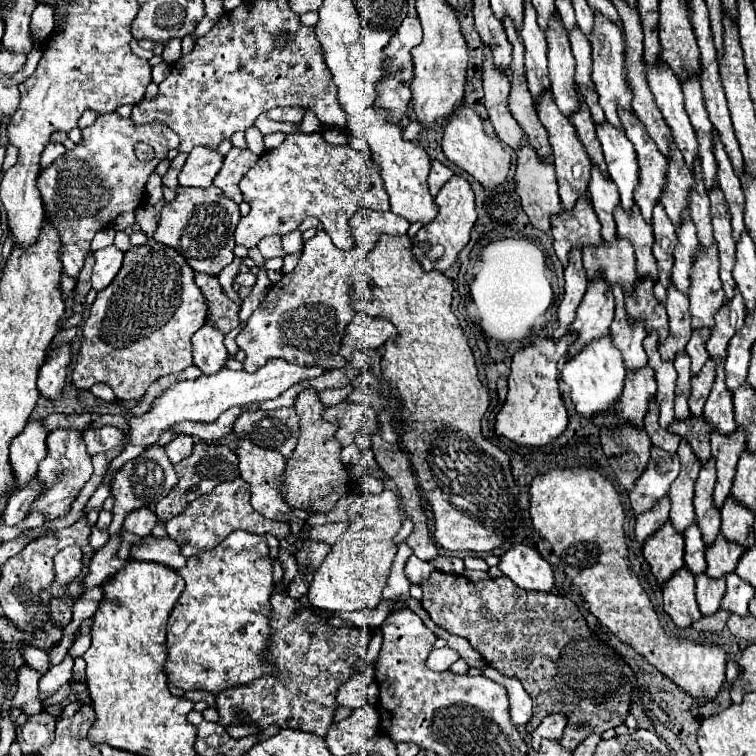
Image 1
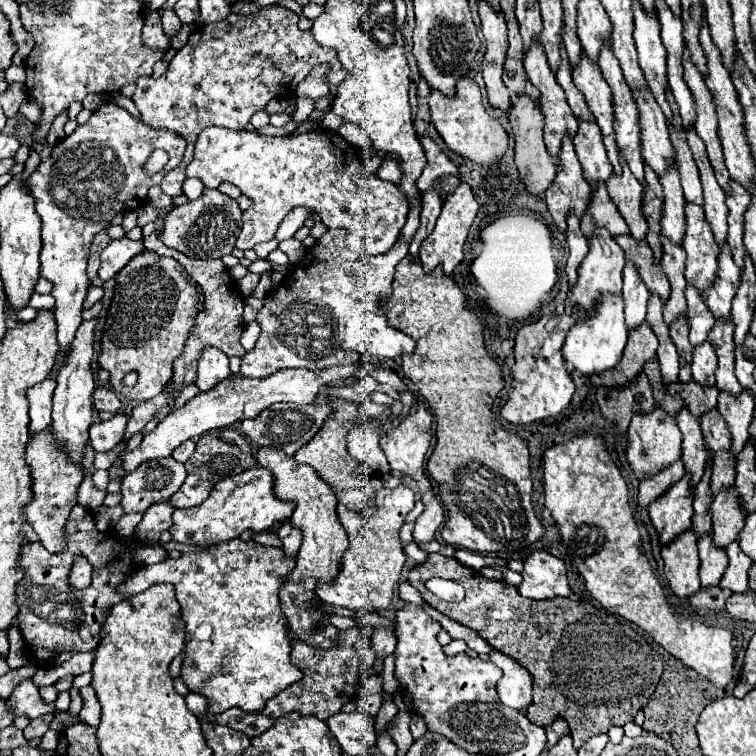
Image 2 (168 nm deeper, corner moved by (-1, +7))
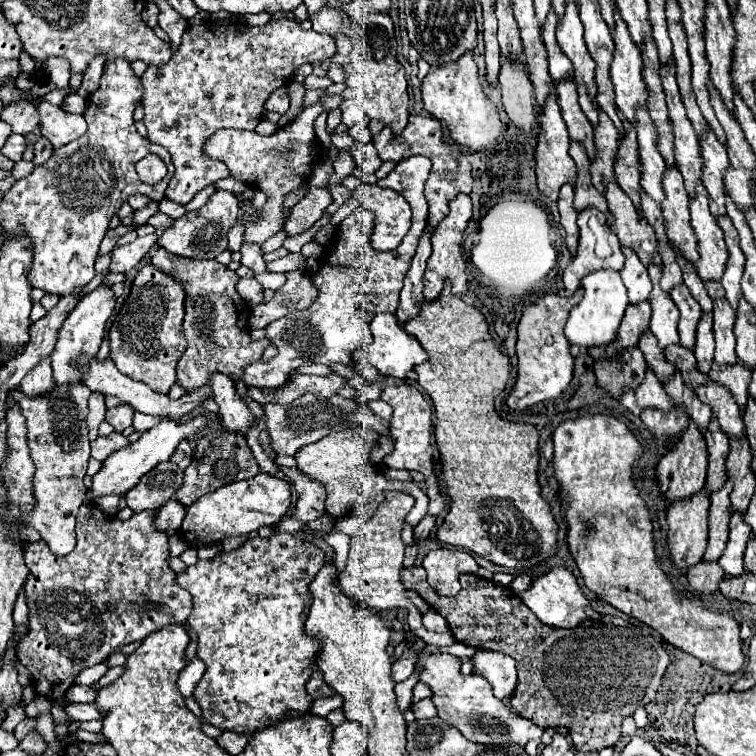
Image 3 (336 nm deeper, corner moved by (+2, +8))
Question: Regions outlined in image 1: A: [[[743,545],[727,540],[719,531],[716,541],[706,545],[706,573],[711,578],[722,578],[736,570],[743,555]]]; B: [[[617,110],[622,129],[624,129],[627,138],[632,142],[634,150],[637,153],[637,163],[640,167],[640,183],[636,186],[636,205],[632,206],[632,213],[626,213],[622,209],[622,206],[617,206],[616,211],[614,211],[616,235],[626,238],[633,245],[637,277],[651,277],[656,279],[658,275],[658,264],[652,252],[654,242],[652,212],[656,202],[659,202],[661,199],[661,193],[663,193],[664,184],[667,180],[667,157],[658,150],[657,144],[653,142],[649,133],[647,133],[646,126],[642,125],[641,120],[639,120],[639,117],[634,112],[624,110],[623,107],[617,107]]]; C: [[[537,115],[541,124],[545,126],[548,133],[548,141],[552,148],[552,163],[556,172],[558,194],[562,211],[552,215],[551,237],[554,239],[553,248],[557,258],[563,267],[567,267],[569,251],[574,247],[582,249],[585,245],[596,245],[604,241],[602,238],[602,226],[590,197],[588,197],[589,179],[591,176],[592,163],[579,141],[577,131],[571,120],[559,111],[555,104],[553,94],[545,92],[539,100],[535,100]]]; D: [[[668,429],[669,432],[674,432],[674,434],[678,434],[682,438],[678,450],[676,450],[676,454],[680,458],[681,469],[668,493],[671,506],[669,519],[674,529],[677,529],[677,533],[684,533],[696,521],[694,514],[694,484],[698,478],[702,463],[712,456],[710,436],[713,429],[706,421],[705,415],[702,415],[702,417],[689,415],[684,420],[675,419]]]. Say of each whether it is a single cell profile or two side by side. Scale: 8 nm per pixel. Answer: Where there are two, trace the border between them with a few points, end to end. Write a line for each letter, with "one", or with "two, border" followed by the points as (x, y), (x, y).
A: one
B: two, border (636, 205), (641, 216), (651, 225)
C: two, border (587, 197), (582, 196), (571, 209), (562, 209)
D: two, border (682, 439), (684, 438), (688, 442), (692, 452), (701, 463)

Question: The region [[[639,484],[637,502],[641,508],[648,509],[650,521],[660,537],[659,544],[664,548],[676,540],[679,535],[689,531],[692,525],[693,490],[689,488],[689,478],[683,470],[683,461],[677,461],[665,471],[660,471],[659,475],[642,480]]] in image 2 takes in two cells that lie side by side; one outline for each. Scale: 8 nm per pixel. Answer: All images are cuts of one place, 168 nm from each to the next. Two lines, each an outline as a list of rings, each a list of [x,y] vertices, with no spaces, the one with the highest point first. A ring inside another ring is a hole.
[[[683,461],[670,465],[665,471],[660,471],[659,475],[654,475],[650,479],[642,480],[639,484],[637,502],[641,508],[647,509],[660,496],[665,495],[666,491],[678,483],[679,479],[686,476],[683,470]]]
[[[684,476],[666,491],[665,495],[648,506],[650,521],[660,537],[662,548],[672,543],[692,525],[693,490],[689,488],[689,478]]]

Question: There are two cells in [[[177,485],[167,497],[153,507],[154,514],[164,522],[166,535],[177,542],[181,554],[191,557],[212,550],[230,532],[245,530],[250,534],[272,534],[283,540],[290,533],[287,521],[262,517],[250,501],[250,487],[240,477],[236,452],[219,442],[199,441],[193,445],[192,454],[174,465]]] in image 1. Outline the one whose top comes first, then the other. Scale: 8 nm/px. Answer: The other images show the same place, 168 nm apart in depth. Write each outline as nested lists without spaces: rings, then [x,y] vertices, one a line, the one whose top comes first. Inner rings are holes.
[[[199,441],[193,445],[192,454],[174,465],[174,470],[178,476],[177,485],[171,490],[167,497],[162,498],[153,507],[154,514],[159,517],[160,522],[168,522],[184,512],[187,505],[193,500],[213,492],[215,486],[221,482],[228,482],[240,477],[238,459],[236,452],[219,442]]]
[[[238,477],[215,486],[210,494],[199,496],[187,505],[187,509],[172,520],[164,523],[166,535],[177,542],[181,554],[191,557],[205,550],[212,550],[230,532],[245,530],[250,534],[272,534],[278,540],[283,540],[290,533],[287,521],[272,520],[262,517],[250,501],[250,487],[243,478]]]

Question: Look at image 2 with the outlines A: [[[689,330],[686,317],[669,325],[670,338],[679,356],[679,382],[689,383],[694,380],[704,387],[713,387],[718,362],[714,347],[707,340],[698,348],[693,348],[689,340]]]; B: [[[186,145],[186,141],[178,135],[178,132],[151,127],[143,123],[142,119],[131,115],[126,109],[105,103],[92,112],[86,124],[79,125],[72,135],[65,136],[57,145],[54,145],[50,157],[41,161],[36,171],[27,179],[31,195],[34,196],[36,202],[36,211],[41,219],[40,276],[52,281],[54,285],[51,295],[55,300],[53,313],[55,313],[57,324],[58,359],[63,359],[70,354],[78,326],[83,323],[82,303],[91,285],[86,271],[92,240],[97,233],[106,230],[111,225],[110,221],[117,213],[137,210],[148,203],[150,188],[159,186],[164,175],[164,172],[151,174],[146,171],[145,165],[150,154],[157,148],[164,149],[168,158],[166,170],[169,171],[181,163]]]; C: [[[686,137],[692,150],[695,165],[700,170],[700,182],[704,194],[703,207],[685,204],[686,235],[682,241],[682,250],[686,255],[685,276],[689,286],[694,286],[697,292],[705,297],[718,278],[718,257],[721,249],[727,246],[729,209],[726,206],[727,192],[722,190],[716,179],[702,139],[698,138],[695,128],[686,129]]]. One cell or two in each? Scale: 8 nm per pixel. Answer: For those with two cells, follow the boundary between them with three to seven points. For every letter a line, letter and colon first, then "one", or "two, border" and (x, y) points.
A: two, border (693, 348), (690, 363), (693, 379)
B: one
C: two, border (703, 207), (702, 210), (711, 233), (720, 249)

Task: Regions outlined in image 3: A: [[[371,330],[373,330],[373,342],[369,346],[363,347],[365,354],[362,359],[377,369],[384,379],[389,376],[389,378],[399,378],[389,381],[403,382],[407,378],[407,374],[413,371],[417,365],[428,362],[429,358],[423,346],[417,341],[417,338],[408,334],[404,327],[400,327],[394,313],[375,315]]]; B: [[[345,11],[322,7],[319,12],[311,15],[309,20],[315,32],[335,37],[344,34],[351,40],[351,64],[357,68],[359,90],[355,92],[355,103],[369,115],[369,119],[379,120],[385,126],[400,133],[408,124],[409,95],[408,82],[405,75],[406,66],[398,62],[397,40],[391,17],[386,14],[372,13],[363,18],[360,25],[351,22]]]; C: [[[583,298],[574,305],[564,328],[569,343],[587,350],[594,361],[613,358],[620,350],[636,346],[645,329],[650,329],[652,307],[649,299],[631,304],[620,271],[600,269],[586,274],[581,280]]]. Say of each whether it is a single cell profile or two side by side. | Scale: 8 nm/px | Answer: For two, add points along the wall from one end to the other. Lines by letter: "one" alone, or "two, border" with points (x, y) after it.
A: one
B: one
C: two, border (630, 303), (624, 309), (614, 338), (605, 344), (590, 345), (586, 349)

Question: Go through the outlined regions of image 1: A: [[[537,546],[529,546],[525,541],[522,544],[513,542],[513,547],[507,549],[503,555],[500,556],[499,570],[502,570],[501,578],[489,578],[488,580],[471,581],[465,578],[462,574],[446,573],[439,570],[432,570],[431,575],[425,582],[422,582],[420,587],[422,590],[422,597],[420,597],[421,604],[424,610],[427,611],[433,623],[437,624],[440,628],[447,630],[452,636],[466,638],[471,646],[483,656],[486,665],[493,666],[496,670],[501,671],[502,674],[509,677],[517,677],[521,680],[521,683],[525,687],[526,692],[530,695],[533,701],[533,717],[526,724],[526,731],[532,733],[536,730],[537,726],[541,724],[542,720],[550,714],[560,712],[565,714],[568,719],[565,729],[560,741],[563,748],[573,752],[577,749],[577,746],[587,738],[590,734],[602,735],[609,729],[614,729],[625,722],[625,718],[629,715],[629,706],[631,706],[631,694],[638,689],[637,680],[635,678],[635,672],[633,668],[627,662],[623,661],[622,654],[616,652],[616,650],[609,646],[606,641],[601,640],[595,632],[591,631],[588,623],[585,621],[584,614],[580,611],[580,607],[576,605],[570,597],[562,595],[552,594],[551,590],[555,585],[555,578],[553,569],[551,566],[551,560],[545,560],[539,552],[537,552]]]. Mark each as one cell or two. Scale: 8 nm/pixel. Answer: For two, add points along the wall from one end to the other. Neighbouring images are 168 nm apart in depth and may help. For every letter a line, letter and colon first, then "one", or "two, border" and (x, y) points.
A: two, border (504, 576), (506, 575), (515, 584), (524, 589), (550, 593)

